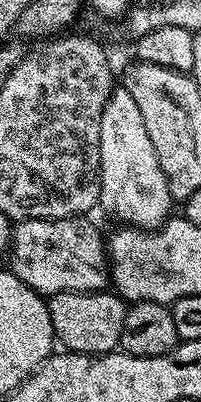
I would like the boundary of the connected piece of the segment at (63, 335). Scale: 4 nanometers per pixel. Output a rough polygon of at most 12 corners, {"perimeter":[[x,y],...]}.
{"perimeter":[[110,290],[47,299],[53,333],[68,352],[119,347],[128,304]]}

